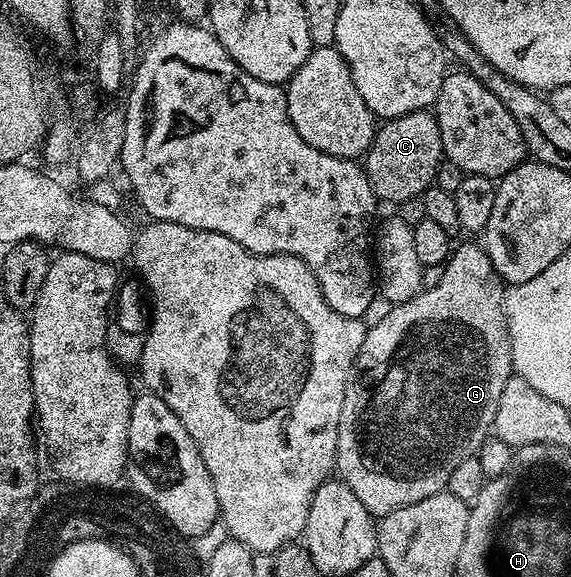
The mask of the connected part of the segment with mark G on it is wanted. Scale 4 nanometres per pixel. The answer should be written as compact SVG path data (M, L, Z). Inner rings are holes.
M476 243L476 245L460 245L457 244L452 250L452 256L448 258L446 264L443 266L440 278L427 288L411 297L409 301L404 301L400 305L393 305L390 315L386 315L386 319L381 319L378 323L368 325L364 334L364 342L356 356L356 364L354 366L354 376L348 382L348 390L346 391L346 399L342 403L342 415L338 423L338 443L336 444L336 468L335 472L338 474L339 480L343 481L346 487L350 487L350 491L354 491L354 495L358 495L358 500L362 503L362 507L366 507L366 511L372 513L373 518L379 519L390 511L398 511L402 507L410 507L410 503L422 503L422 499L430 499L430 495L435 493L443 493L447 490L448 480L450 475L454 472L454 467L458 467L458 463L462 463L462 459L479 454L480 445L483 441L487 441L490 436L490 430L496 423L496 412L498 411L498 399L502 395L502 387L506 387L508 378L513 376L514 370L512 367L512 341L508 337L508 316L504 314L504 294L506 292L505 282L500 280L496 273L496 268L492 266L492 260L488 257L483 244Z

